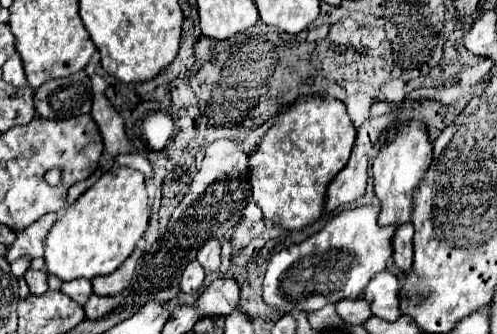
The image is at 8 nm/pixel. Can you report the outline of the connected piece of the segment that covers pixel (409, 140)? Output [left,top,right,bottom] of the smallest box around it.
[372,122,432,226]

